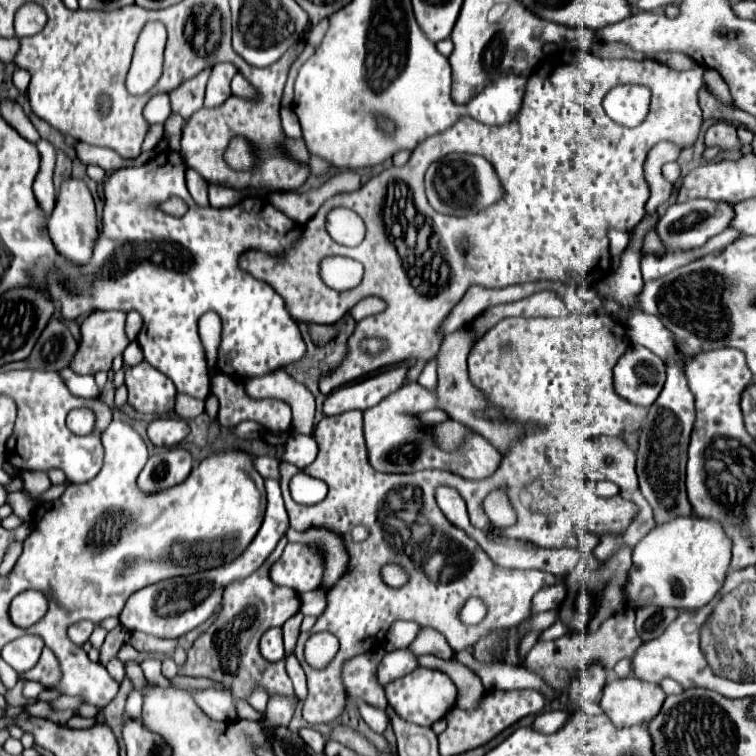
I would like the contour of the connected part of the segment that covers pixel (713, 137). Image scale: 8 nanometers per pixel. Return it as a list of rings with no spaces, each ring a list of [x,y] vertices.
[[[719,121],[717,125],[711,125],[705,133],[705,145],[719,145],[721,149],[729,151],[729,149],[741,149],[739,137],[735,133],[735,127],[729,123]]]

